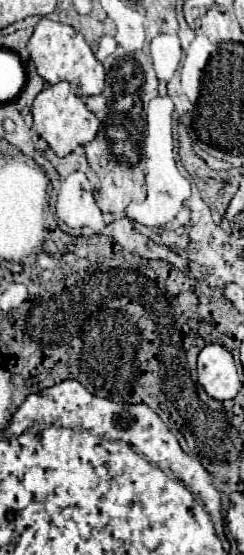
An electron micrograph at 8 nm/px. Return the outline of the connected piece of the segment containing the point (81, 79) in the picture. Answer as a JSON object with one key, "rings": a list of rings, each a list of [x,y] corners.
{"rings":[[[42,17],[38,25],[34,27],[34,33],[28,41],[28,53],[30,59],[36,65],[38,75],[46,83],[58,83],[58,81],[68,81],[72,93],[88,97],[88,95],[100,95],[104,87],[104,67],[96,59],[94,51],[90,45],[84,41],[84,35],[72,29],[70,25],[52,21],[48,17]]]}

